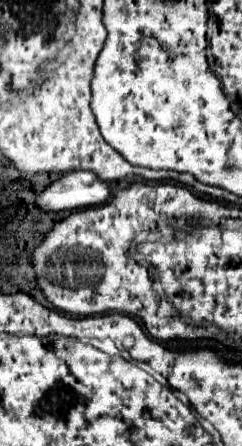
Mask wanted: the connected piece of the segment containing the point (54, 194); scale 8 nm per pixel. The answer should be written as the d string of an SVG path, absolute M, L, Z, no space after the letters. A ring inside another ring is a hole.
M67 172L53 184L49 184L43 192L37 194L35 204L43 212L63 212L63 210L79 210L85 206L101 204L109 198L109 186L93 172Z

